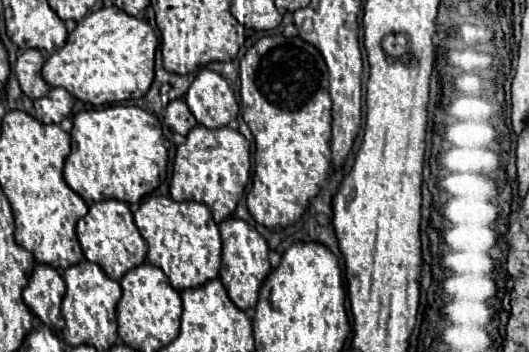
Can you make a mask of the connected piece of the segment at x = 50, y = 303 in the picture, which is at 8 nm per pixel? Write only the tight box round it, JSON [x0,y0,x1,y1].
[23,263,65,331]

